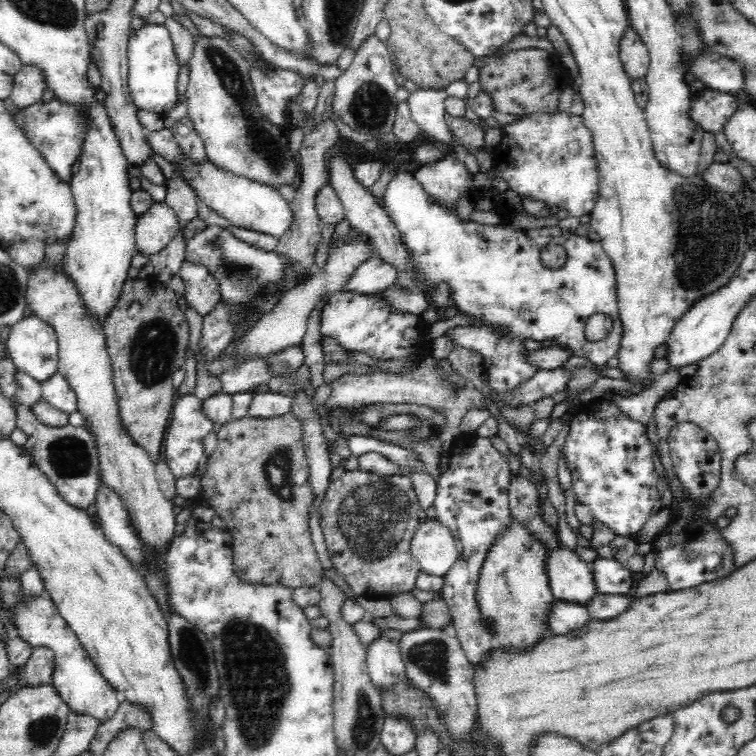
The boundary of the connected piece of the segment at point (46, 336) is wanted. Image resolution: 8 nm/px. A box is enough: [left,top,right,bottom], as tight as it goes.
[6,315,59,382]

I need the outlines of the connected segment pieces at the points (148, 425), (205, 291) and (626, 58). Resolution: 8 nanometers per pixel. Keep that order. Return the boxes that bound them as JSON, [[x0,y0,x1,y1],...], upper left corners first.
[[103,277,189,463],[178,260,221,317],[618,26,650,79]]

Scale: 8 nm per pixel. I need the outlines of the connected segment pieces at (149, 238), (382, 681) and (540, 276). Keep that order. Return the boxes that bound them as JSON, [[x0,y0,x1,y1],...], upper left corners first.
[[135,201,180,256],[366,634,407,688],[383,172,623,393]]

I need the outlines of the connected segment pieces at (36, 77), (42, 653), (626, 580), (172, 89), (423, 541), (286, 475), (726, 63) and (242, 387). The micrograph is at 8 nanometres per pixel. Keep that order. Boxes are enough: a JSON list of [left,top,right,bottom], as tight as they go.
[[9,64,47,109],[22,647,54,687],[588,555,632,594],[126,24,180,116],[410,520,458,577],[200,412,322,589],[690,50,745,94],[219,359,276,396]]

